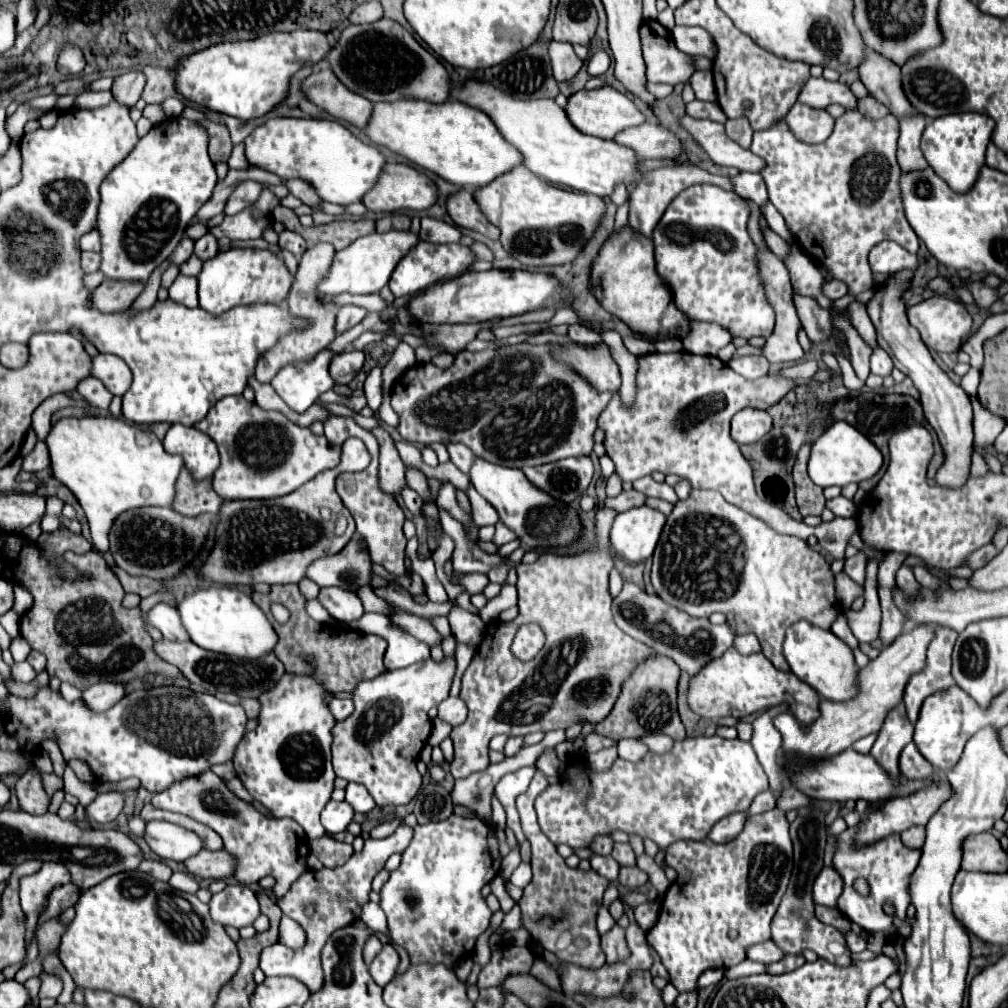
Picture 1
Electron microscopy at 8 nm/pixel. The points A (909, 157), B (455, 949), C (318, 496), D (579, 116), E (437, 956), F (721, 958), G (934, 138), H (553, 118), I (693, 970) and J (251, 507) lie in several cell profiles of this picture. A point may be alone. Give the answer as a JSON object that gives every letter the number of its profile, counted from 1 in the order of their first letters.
{"A":1,"B":2,"C":3,"D":4,"E":2,"F":5,"G":6,"H":7,"I":5,"J":3}

